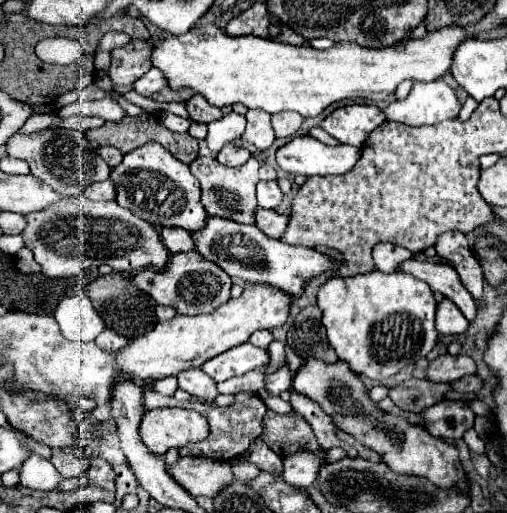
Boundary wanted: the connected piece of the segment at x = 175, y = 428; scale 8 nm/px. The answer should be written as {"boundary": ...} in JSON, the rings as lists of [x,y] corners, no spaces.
{"boundary":[[[155,408],[145,410],[139,434],[143,444],[155,456],[163,456],[169,448],[181,448],[187,442],[205,440],[209,436],[209,424],[195,410]]]}

